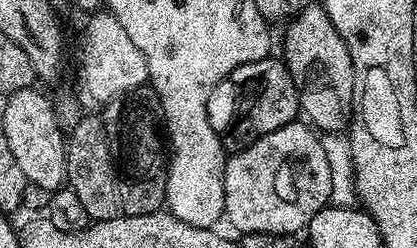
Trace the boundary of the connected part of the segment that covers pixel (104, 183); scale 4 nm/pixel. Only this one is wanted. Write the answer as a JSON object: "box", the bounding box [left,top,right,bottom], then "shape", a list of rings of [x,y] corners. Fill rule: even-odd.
{"box":[66,113,119,222],"shape":[[[83,113],[73,123],[66,143],[66,182],[72,192],[80,199],[84,212],[88,212],[91,222],[107,222],[119,217],[118,179],[116,162],[112,157],[106,132],[102,129],[102,119],[97,113]],[[111,158],[111,159],[110,159]]]}

